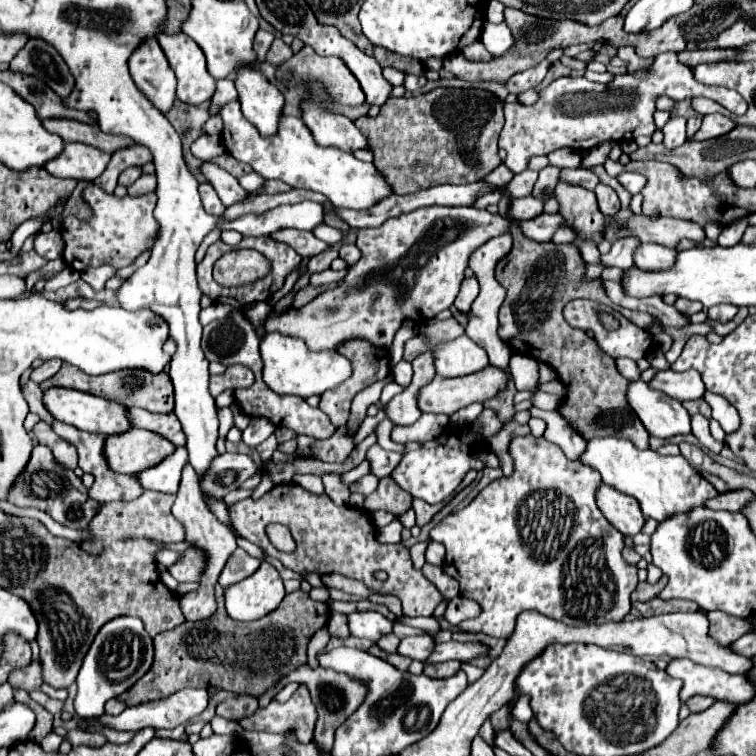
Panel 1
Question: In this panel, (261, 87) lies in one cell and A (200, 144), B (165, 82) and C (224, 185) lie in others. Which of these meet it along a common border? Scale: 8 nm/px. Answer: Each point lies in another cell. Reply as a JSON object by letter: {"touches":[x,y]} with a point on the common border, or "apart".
{"A":"apart","B":"apart","C":"apart"}

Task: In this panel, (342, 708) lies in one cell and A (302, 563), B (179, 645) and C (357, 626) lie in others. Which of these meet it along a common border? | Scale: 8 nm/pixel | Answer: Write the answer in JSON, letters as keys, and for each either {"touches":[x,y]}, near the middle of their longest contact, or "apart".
{"A":"apart","B":{"touches":[282,678]},"C":"apart"}

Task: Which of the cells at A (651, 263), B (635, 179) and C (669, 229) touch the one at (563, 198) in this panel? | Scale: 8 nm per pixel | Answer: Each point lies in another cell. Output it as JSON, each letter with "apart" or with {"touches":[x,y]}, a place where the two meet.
{"A":"apart","B":"apart","C":{"touches":[604,229]}}

